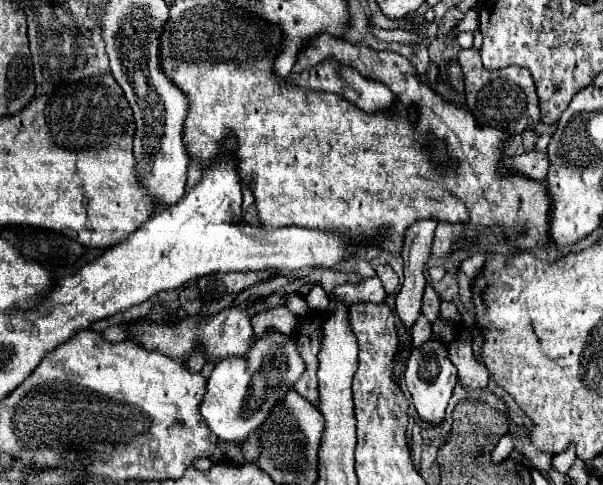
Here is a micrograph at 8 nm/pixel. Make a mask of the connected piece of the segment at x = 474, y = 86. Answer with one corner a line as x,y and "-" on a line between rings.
463,49
457,57
463,77
465,77
465,101
479,125
499,127
511,135
521,135
527,129
535,129
539,123
539,103
531,73
523,67
507,67
499,71
489,71
481,63
481,53
477,49

